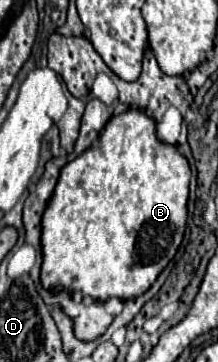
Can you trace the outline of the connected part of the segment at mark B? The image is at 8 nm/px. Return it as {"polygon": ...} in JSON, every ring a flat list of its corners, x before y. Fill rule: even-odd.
{"polygon":[[127,110,113,116,97,146,67,162,55,184,41,218,41,286,47,290,81,292,93,300,131,300,149,290,159,272,173,260,181,246,187,222,191,170,185,156,155,136,155,120,143,110]]}

